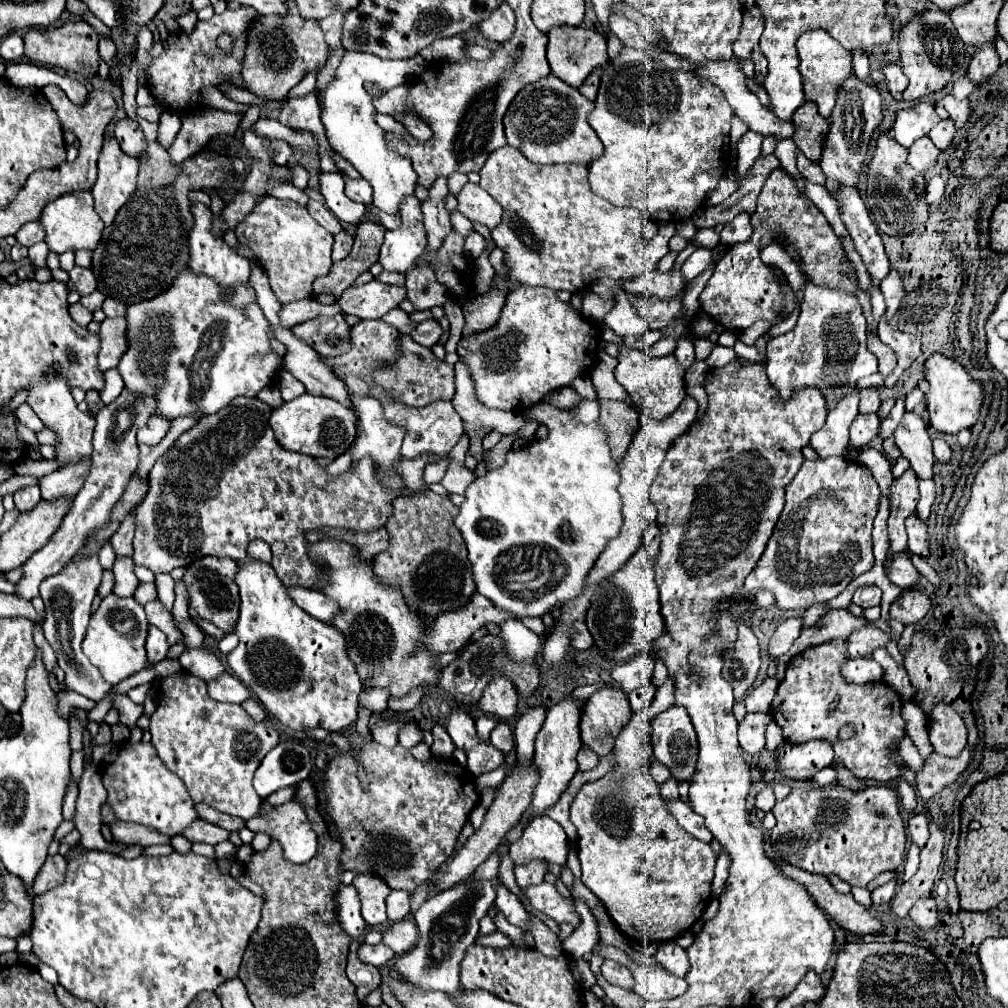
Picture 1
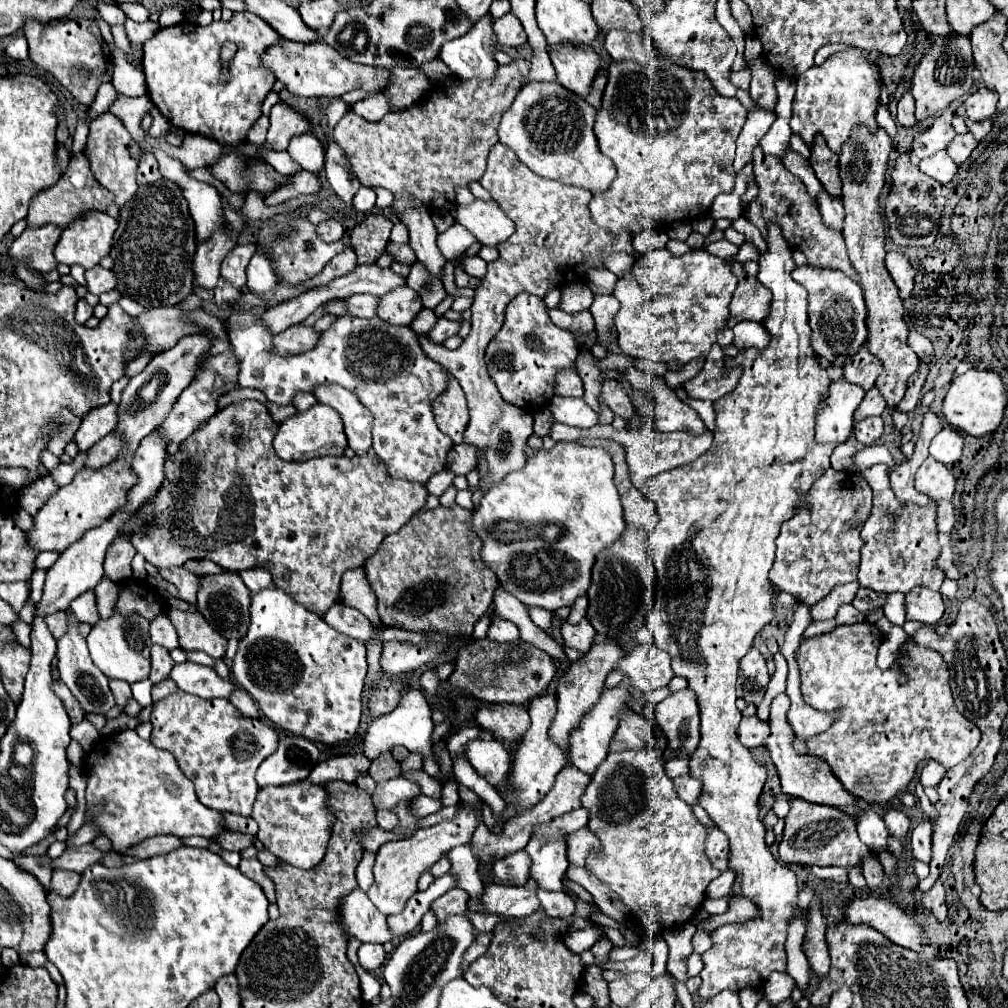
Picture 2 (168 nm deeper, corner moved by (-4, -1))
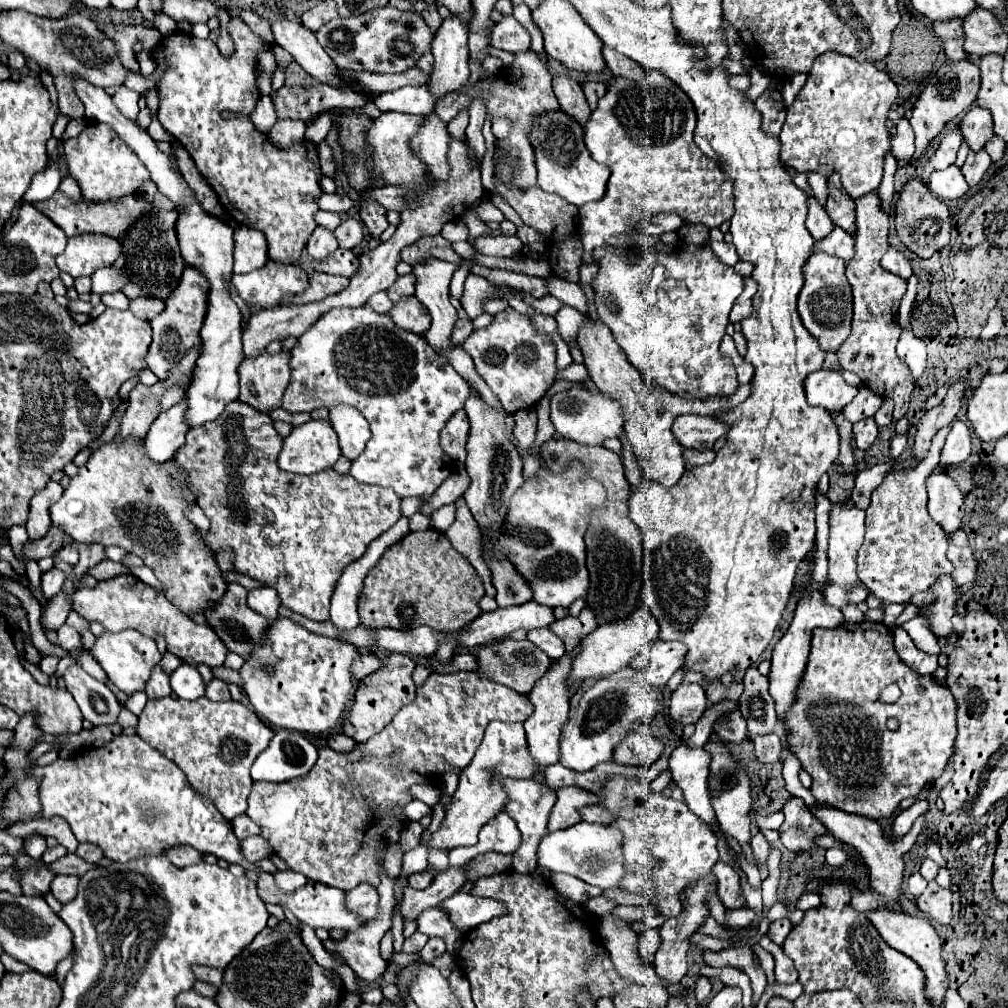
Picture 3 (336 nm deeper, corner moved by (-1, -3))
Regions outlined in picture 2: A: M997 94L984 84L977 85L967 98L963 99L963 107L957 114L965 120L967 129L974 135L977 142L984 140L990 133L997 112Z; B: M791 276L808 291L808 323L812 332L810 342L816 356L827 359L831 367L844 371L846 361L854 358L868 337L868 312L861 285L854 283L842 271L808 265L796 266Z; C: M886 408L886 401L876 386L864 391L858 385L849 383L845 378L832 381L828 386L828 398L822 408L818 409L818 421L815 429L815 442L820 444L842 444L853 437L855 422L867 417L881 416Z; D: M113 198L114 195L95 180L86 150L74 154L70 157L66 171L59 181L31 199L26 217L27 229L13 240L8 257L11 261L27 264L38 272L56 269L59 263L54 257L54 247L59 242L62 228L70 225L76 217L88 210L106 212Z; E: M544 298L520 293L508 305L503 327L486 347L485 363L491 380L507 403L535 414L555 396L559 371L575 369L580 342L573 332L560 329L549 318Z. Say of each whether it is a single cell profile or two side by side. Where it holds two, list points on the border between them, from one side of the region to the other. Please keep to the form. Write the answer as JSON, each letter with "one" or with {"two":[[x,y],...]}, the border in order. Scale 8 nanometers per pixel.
{"A":{"two":[[963,107],[967,116],[972,120],[990,119]]},"B":"one","C":{"two":[[865,392],[853,412],[853,419],[855,421]]},"D":{"two":[[27,227],[51,223],[61,228]]},"E":"one"}

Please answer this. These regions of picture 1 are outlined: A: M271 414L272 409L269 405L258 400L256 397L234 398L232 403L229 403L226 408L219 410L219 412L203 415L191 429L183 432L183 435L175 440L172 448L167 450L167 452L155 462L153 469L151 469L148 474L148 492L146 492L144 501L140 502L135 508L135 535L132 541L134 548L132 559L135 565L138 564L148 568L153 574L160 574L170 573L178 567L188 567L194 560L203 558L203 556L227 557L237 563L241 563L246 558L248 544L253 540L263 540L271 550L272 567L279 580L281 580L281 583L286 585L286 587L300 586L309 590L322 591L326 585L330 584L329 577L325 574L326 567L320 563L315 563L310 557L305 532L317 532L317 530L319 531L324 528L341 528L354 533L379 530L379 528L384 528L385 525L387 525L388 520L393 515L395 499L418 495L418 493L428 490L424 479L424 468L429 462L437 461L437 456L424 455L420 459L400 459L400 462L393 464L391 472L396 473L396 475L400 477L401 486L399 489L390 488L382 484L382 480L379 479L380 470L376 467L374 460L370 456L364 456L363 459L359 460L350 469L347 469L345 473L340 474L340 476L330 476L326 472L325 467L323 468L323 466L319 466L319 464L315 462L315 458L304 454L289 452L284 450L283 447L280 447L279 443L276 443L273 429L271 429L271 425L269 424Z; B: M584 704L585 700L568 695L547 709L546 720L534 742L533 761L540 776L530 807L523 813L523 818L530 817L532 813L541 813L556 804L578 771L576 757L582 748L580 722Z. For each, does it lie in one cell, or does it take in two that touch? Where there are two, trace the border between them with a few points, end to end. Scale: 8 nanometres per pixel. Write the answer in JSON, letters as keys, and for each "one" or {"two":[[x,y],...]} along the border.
{"A":"one","B":"one"}

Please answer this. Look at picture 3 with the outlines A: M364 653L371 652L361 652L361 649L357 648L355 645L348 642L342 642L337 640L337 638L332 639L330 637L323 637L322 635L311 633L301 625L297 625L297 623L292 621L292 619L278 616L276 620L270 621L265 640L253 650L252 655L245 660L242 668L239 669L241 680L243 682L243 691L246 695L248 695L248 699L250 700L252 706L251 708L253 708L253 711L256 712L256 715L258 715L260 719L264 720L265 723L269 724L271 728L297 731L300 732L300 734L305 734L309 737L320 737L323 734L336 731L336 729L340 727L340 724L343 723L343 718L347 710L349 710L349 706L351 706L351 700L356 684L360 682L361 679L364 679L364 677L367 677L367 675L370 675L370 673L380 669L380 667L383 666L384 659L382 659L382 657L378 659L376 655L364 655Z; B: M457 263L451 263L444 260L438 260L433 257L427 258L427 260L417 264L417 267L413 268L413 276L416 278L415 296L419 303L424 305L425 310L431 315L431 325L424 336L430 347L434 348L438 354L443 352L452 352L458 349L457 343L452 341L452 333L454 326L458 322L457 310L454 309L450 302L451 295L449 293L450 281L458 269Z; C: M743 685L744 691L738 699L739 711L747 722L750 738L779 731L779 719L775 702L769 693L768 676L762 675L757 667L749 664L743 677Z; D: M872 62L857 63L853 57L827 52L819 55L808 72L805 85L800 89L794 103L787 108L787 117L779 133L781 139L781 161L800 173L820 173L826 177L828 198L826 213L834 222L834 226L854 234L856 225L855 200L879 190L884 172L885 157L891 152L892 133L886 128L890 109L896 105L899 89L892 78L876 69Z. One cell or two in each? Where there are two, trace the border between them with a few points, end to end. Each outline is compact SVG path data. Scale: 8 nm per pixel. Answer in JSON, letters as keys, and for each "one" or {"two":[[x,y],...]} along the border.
{"A":{"two":[[361,652],[354,658],[350,666],[352,679],[356,683]]},"B":"one","C":"one","D":{"two":[[827,180],[833,173],[837,173],[841,185],[854,200]]}}

